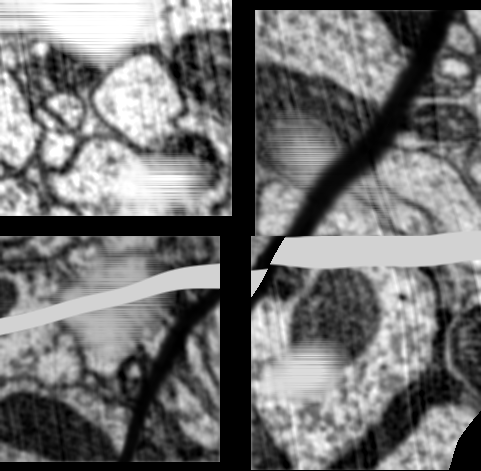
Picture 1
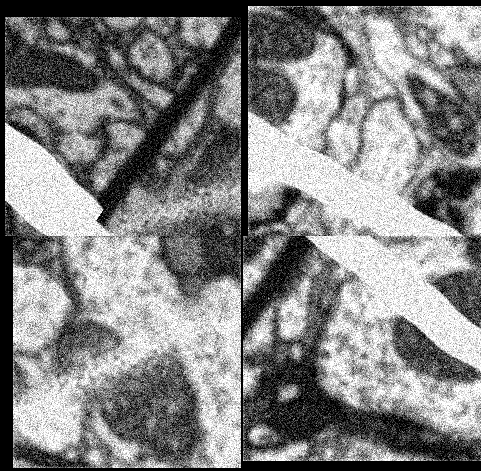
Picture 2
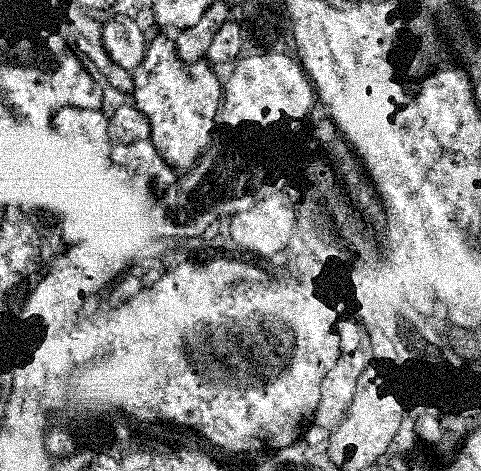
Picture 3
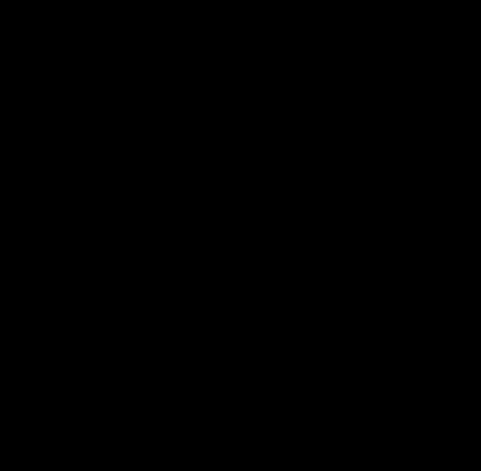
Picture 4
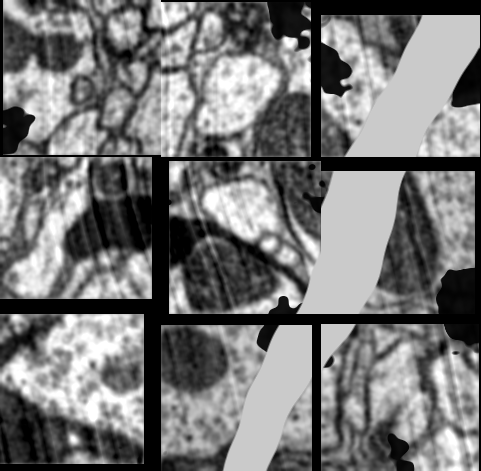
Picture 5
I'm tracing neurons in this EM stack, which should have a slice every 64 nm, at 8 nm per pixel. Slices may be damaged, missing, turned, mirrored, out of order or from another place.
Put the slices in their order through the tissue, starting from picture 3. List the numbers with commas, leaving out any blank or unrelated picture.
3, 2, 1, 5

